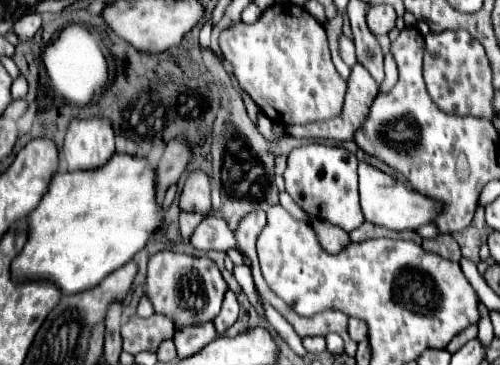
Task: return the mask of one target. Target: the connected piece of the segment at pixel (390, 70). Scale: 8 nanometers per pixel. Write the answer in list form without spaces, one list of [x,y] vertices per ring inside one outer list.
[[[391,53],[385,55],[385,81],[381,85],[381,91],[389,91],[397,83],[397,63]]]

